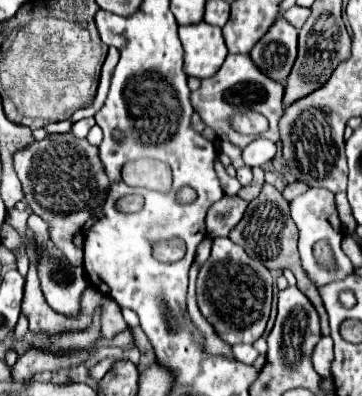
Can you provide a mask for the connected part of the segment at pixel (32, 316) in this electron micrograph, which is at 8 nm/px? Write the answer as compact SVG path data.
M28 236L28 256L30 256L30 270L26 276L22 312L30 320L30 330L42 332L64 332L64 330L84 330L90 324L92 316L64 316L54 312L48 302L42 298L42 290L38 286L38 274L34 270L34 240Z

